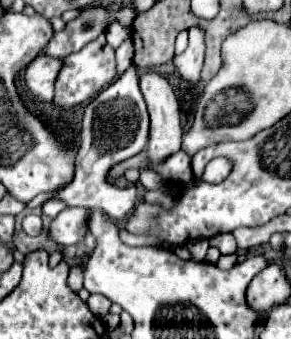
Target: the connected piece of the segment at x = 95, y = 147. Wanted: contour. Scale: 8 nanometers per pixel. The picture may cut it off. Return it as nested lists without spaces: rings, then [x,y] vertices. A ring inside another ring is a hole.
[[[128,67],[122,77],[118,77],[110,87],[98,93],[98,97],[84,109],[82,129],[80,129],[80,149],[76,153],[74,179],[56,197],[68,207],[100,209],[114,221],[126,221],[126,217],[136,207],[136,189],[120,189],[108,183],[108,171],[138,155],[148,143],[148,111],[144,97],[138,87],[136,67]]]

